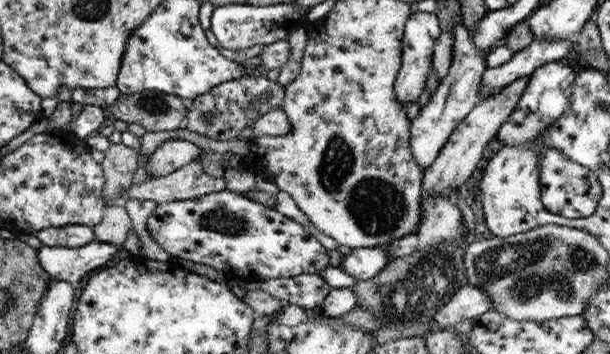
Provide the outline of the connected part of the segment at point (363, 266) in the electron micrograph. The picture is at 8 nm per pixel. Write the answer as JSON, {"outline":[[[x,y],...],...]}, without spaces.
{"outline":[[[385,247],[356,248],[343,255],[339,265],[355,280],[367,280],[377,276],[391,261],[391,255]]]}

